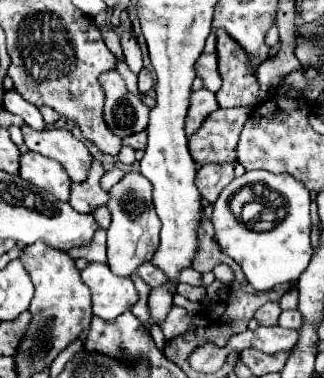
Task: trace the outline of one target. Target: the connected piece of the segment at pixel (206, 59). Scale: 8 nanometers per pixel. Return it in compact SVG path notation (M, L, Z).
M211 34L207 38L207 44L205 44L203 54L199 56L199 60L195 64L197 78L201 78L203 80L203 88L207 88L211 92L217 92L221 88L221 78L219 78L219 72L217 72L215 44L217 44L217 38L215 38L215 34Z

